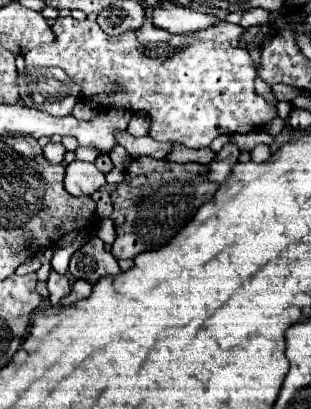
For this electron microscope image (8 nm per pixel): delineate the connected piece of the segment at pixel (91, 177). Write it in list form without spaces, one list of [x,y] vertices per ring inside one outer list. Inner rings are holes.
[[[73,161],[67,165],[65,171],[65,189],[79,197],[79,195],[93,195],[101,187],[105,187],[105,175],[93,165],[85,161]]]

